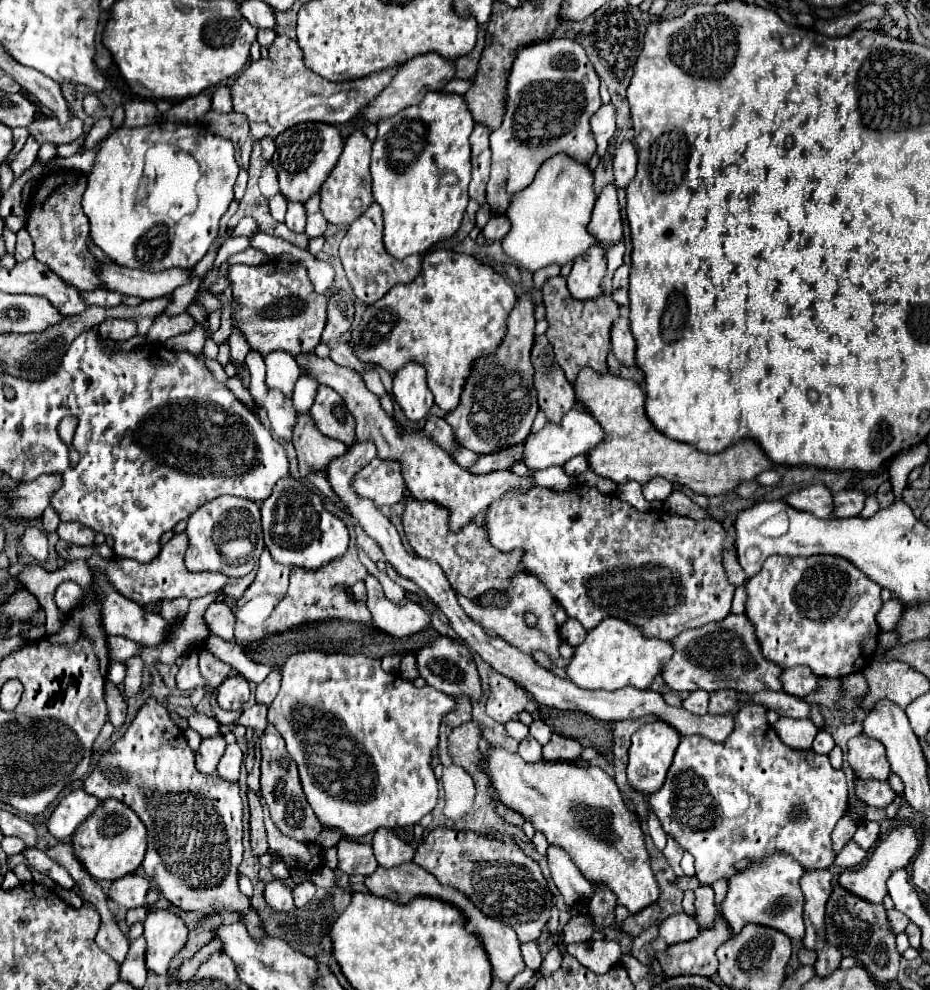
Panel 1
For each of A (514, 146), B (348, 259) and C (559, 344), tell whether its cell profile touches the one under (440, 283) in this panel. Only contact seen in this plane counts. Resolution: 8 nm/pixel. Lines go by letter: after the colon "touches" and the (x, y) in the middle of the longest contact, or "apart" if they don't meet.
A: apart
B: touches (398, 284)
C: apart

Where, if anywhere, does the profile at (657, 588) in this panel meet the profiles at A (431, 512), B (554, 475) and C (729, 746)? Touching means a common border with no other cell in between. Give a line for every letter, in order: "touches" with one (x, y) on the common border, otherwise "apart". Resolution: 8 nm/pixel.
A: touches (504, 550)
B: touches (556, 490)
C: apart

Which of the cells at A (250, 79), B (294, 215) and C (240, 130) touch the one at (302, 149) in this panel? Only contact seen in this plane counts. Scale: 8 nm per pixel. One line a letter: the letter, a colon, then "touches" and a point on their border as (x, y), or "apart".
A: touches (307, 122)
B: touches (297, 201)
C: apart

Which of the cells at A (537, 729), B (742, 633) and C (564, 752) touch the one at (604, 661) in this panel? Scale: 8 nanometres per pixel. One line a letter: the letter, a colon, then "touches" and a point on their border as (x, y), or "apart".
A: apart
B: touches (668, 658)
C: apart

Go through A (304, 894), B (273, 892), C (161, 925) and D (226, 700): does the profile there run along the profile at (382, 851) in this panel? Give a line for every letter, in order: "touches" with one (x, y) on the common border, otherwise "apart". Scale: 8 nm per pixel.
A: apart
B: apart
C: apart
D: apart

